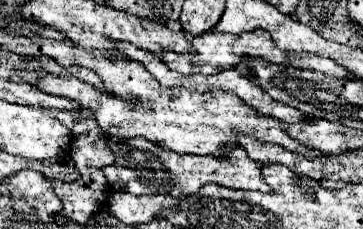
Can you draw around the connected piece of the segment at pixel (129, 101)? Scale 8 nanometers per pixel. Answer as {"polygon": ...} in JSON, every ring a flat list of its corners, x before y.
{"polygon":[[18,36,22,48,18,52,34,52,46,54,54,58,62,66,84,66,98,74,104,90,98,90,94,84,78,80,76,76,56,76,56,74,42,74,40,80,36,80,36,72,24,72,24,82,40,88,46,94,52,96,64,96,74,102,78,102,82,108,92,110,96,116,100,128,110,138,132,138,132,136,144,136,148,140,156,140,164,144,164,148,172,148,178,154,214,154,220,152,222,146,238,146,238,132,256,136,262,142,278,144,290,152,298,152,306,158,320,156,322,152,312,150,298,140,292,140,286,134,284,122,264,116,260,112,254,112,250,106,246,106,240,98,224,92,210,92,210,94,198,94,194,90,186,88,170,88,164,90,146,70,140,62,128,60,124,56,108,56,100,50,92,52,80,46,68,46,64,40,52,40,42,36]]}

